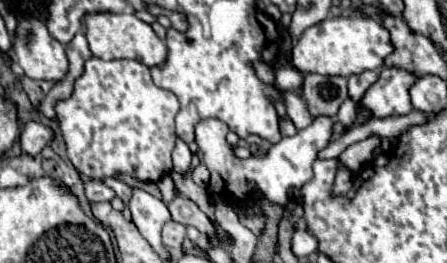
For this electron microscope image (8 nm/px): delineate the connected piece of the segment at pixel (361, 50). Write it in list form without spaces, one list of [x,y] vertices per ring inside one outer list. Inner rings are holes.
[[[329,17],[303,31],[297,45],[291,51],[291,63],[301,73],[341,75],[349,77],[367,69],[383,67],[383,59],[393,51],[389,31],[371,17]]]

